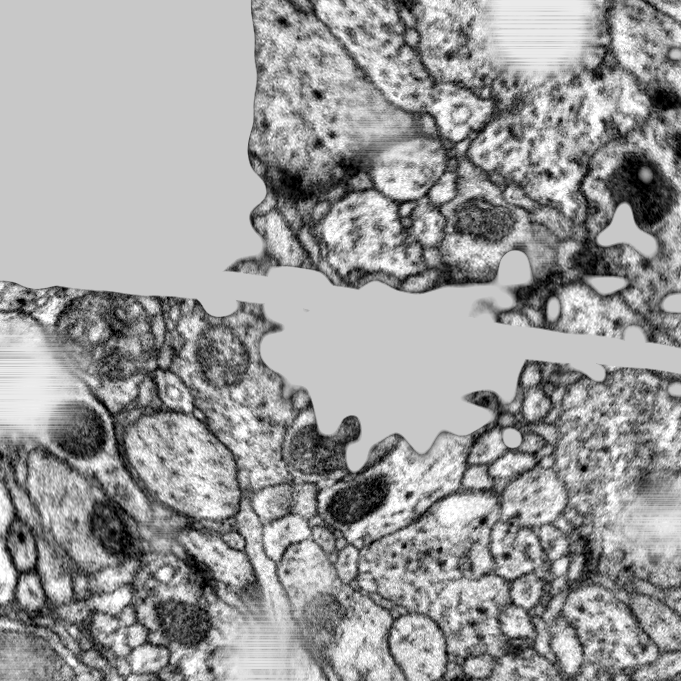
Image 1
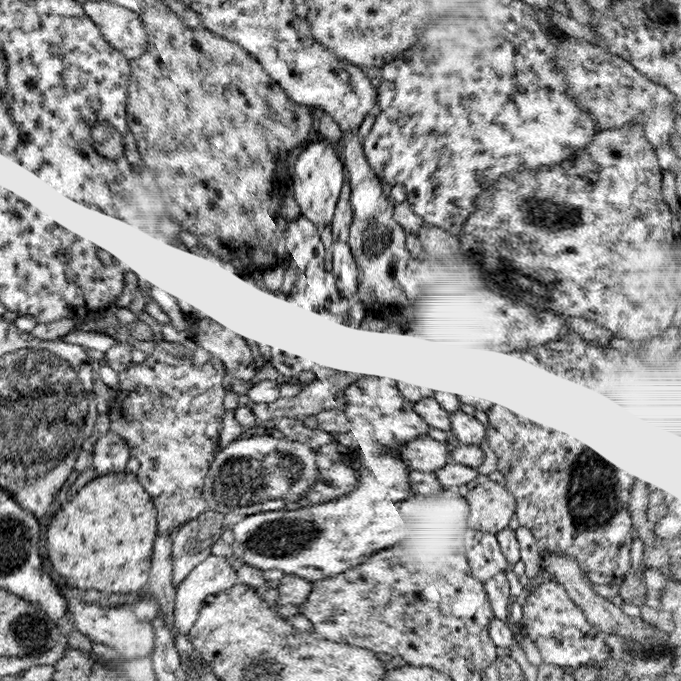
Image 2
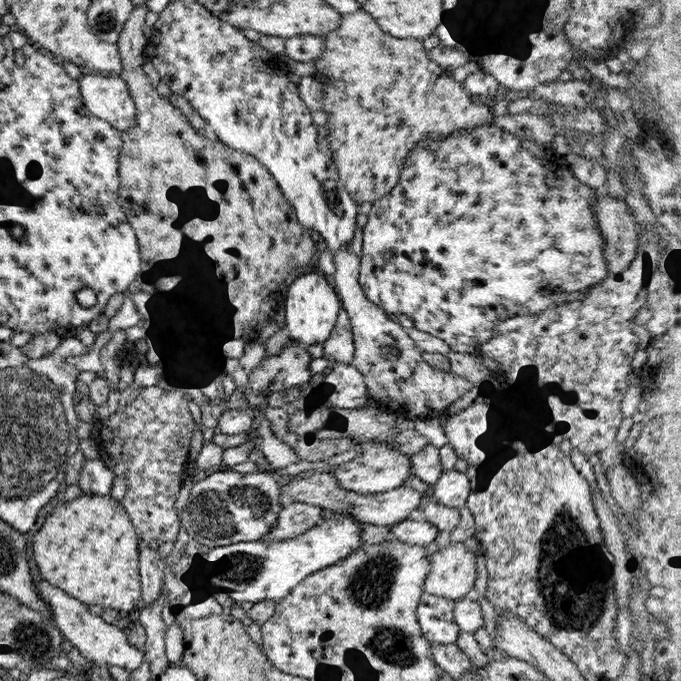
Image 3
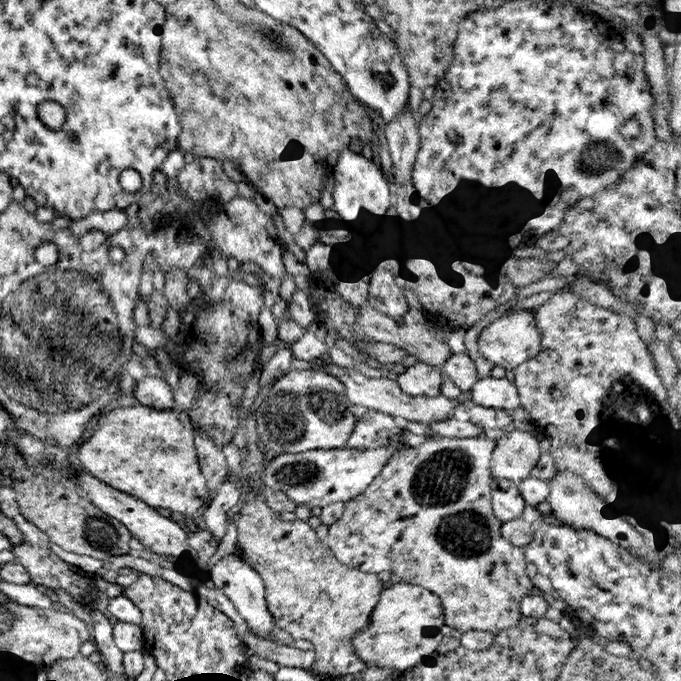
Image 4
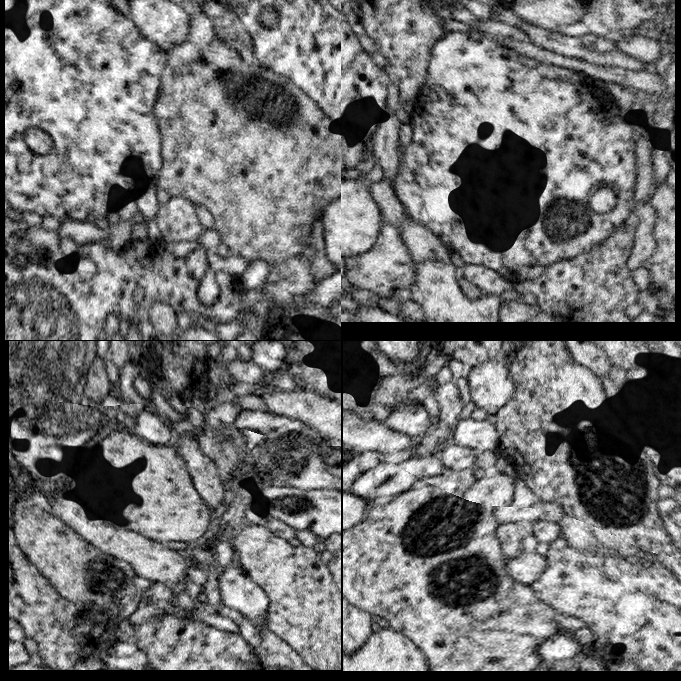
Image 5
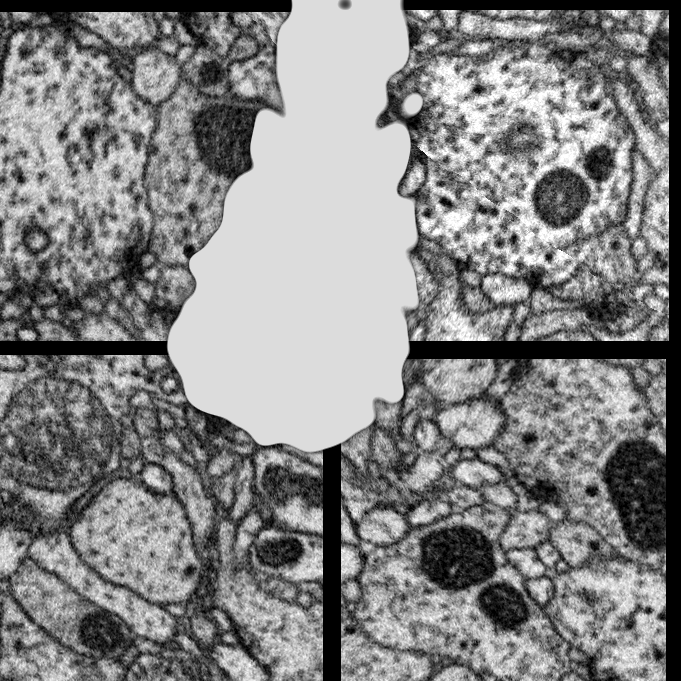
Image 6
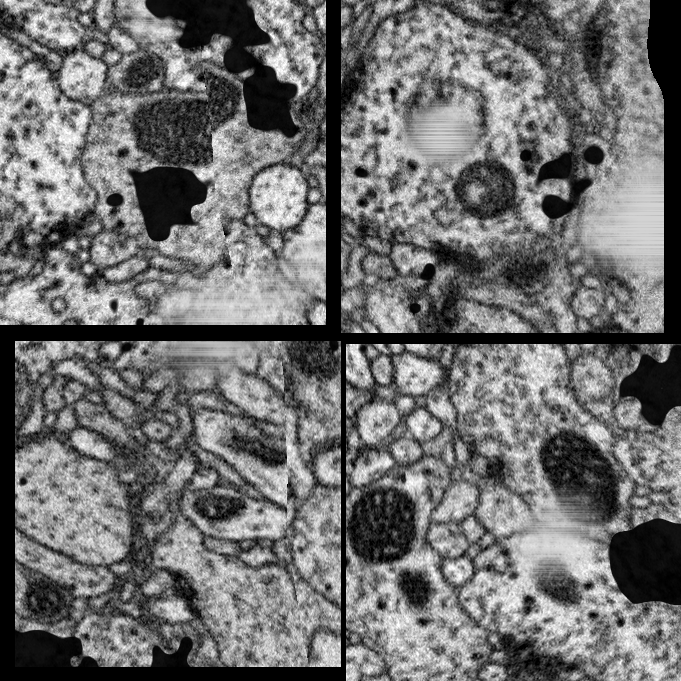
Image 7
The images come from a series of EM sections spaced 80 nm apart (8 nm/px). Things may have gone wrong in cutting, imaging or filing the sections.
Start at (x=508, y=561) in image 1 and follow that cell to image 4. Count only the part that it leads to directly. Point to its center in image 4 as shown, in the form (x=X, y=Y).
(x=507, y=503)

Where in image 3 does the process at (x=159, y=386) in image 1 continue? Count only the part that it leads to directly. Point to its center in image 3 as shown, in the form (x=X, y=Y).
(x=96, y=478)

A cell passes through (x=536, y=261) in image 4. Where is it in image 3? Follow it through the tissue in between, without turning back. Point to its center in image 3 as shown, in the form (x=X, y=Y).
(x=466, y=366)

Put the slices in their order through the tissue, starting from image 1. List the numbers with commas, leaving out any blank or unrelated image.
1, 2, 3, 4, 5, 6, 7

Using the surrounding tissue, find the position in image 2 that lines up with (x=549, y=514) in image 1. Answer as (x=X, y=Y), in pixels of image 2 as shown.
(x=503, y=523)

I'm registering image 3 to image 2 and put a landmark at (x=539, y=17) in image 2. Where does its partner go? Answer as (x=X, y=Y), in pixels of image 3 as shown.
(x=537, y=154)

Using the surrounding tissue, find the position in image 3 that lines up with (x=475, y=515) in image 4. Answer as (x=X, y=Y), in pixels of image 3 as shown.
(x=408, y=627)

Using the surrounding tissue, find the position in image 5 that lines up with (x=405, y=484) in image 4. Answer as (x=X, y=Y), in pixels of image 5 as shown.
(x=397, y=528)

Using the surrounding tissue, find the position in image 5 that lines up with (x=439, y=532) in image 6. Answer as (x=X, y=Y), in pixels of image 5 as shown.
(x=442, y=498)

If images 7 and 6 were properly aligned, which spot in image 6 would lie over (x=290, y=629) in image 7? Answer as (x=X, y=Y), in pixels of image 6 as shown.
(x=362, y=658)

